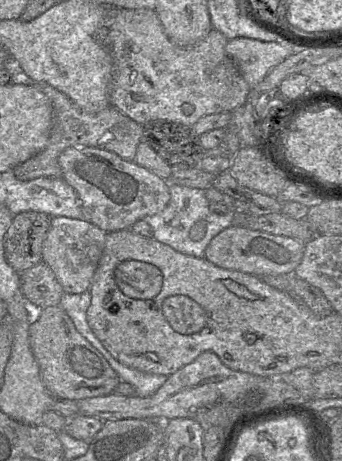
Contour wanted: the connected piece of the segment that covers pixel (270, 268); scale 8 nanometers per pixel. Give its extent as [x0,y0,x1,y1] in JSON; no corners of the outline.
[204,225,305,275]

